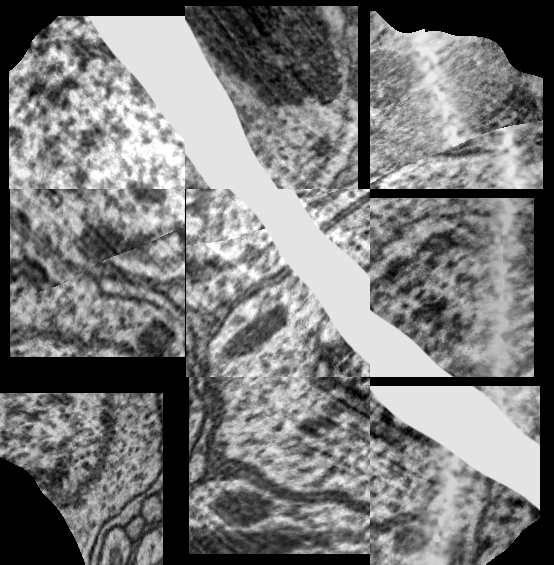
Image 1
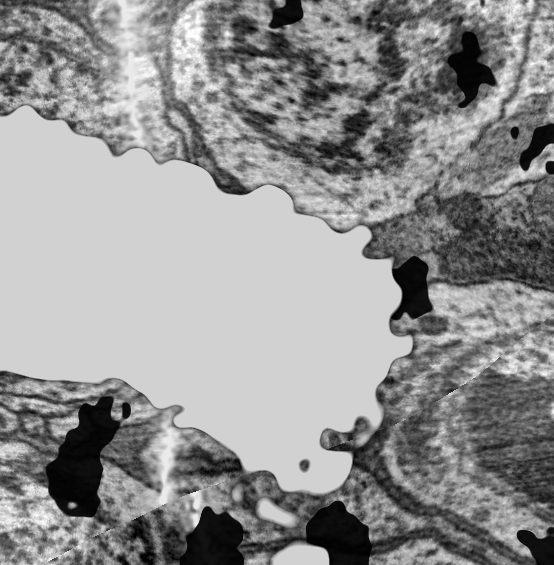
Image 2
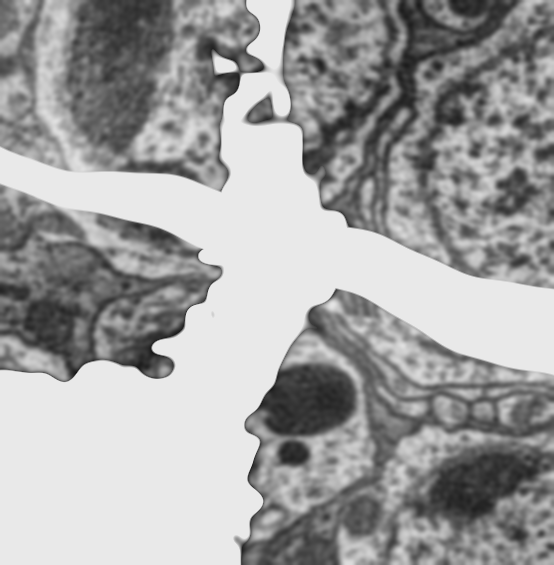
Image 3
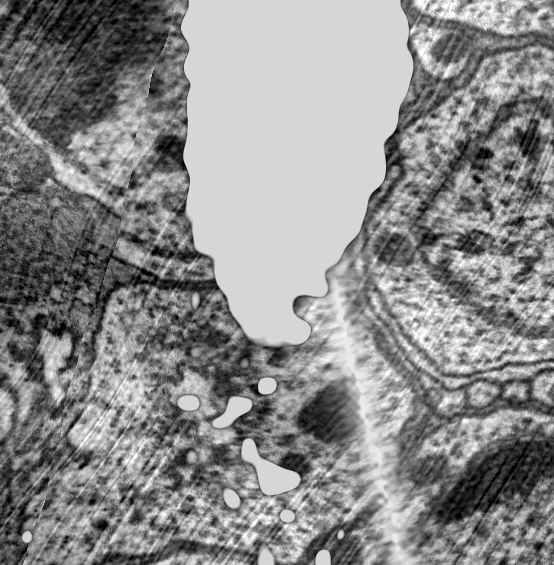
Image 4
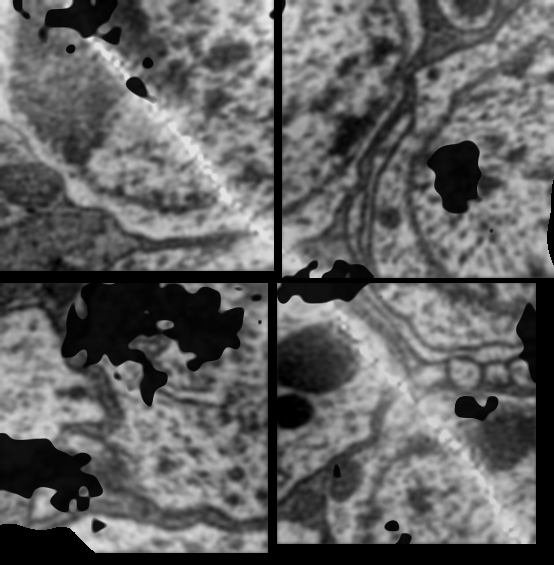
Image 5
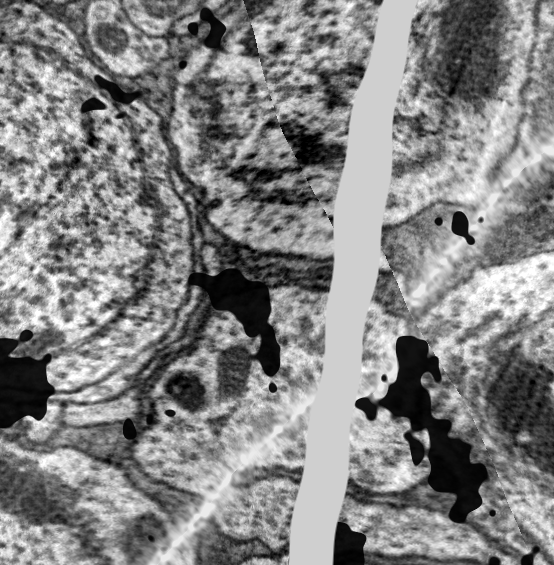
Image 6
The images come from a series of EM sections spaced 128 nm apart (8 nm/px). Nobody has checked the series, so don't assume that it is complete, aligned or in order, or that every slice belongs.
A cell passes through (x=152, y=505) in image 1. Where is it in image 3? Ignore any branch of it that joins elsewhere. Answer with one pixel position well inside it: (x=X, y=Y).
(x=449, y=412)

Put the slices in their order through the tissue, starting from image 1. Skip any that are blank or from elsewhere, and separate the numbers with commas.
1, 4, 5, 3, 6, 2

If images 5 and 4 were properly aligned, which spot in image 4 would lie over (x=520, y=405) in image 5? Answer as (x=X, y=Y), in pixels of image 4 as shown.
(x=539, y=432)

